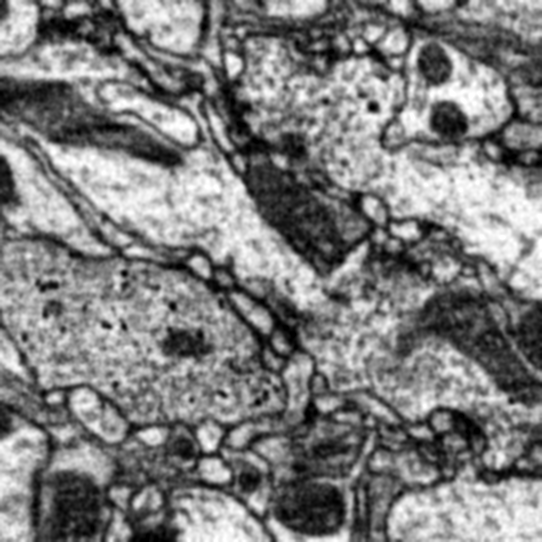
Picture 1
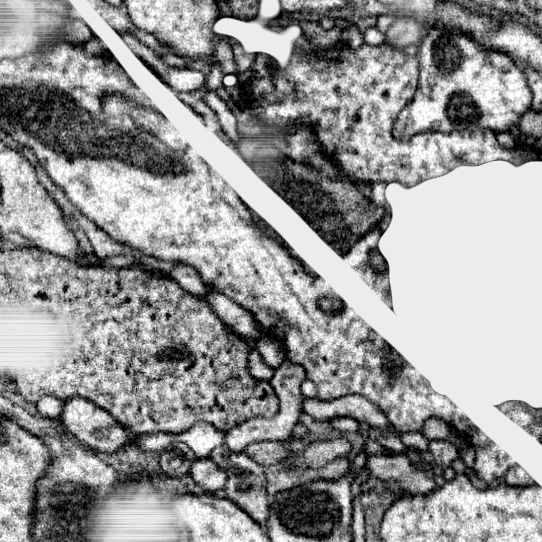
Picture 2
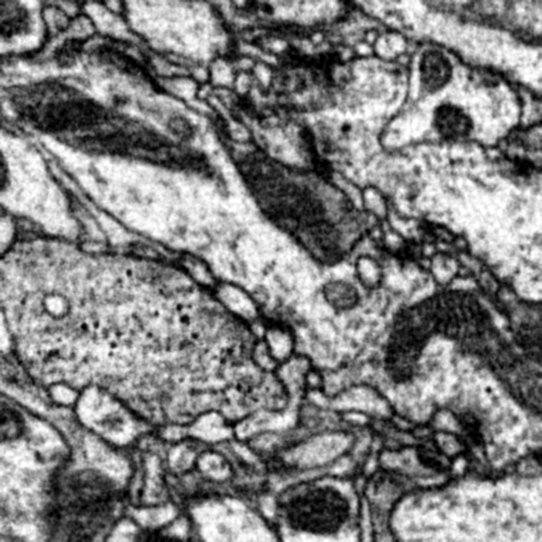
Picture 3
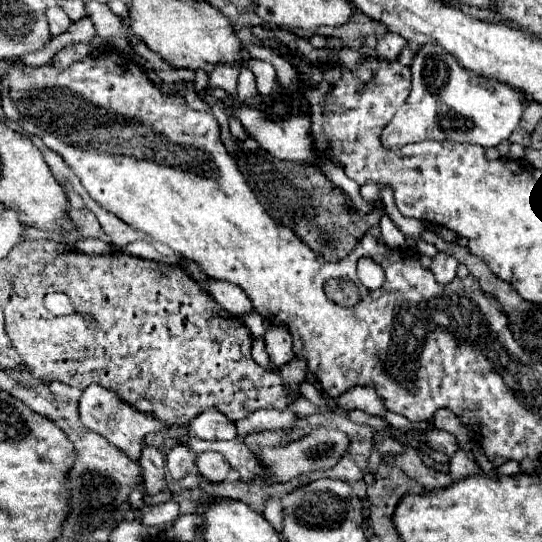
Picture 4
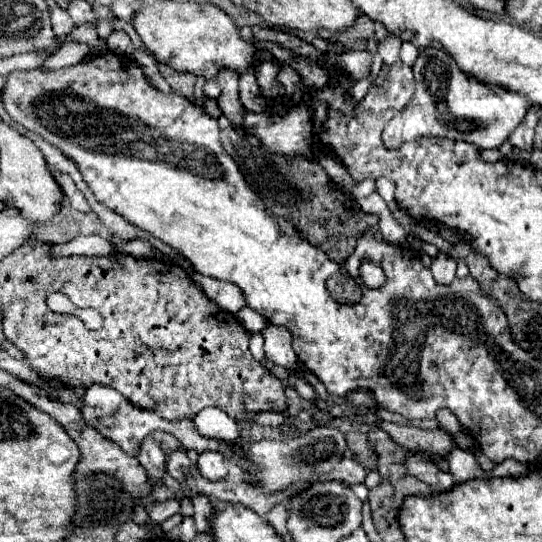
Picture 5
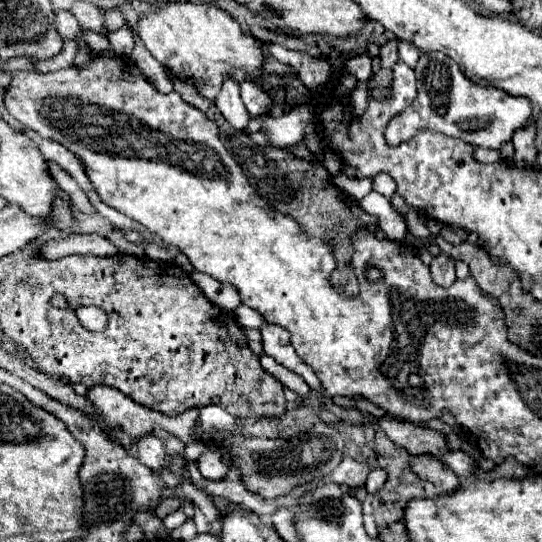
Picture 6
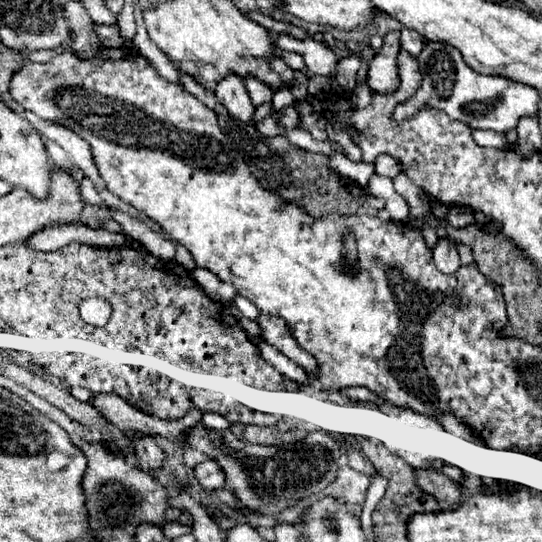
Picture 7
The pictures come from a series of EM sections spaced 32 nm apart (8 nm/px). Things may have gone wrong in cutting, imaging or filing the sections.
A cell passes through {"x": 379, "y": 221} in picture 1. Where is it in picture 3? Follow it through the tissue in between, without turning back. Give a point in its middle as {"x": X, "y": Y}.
{"x": 375, "y": 203}

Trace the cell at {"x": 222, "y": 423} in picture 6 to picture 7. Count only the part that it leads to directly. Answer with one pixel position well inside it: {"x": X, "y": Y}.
{"x": 212, "y": 421}

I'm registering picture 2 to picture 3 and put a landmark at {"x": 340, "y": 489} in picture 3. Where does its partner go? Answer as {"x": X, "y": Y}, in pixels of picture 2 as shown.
{"x": 335, "y": 494}

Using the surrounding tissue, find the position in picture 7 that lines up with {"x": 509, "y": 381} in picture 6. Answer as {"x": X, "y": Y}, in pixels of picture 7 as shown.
{"x": 511, "y": 373}

